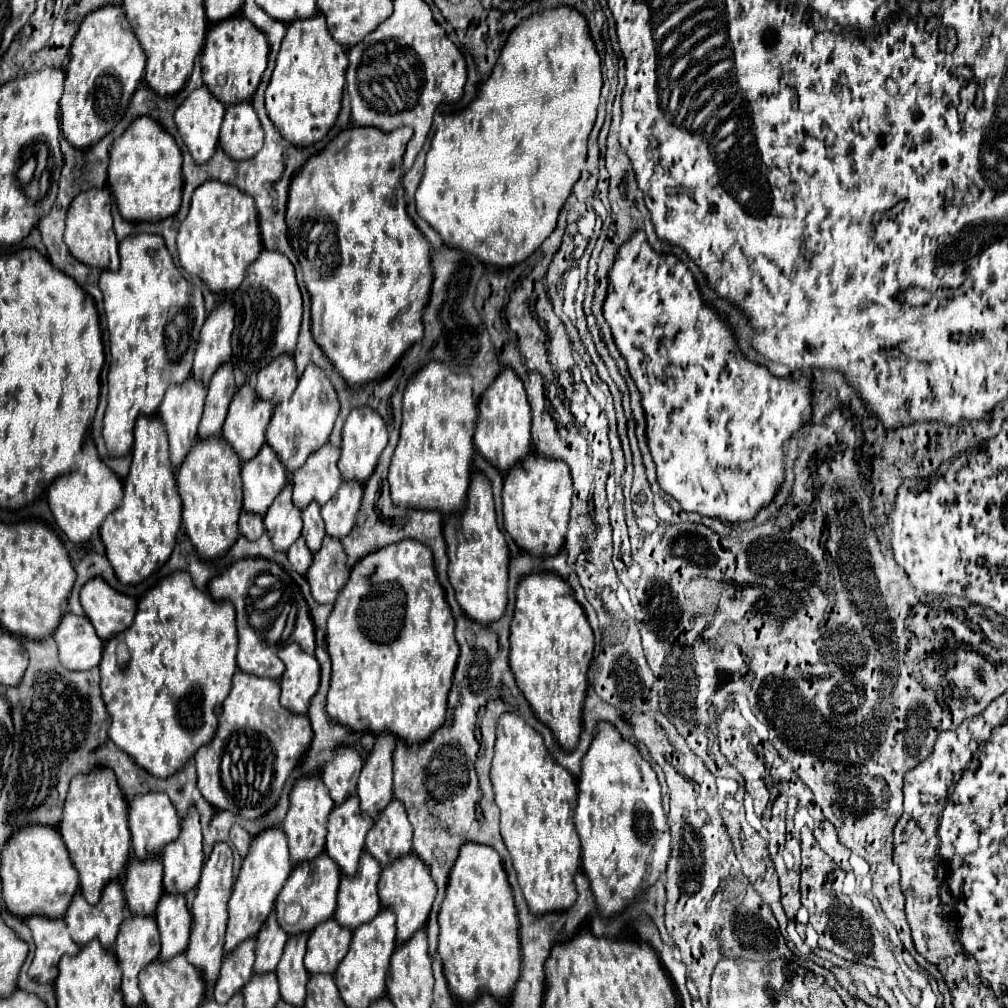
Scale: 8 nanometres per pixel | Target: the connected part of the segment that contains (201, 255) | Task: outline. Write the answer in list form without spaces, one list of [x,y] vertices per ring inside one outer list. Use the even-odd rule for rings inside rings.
[[[207,180],[201,184],[193,192],[187,218],[181,222],[177,250],[179,262],[189,276],[199,278],[213,292],[237,290],[245,278],[247,268],[263,250],[253,198],[237,186],[223,184],[219,180]]]

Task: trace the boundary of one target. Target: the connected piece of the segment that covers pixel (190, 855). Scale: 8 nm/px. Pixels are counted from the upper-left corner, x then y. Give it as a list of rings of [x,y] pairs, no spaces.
[[[197,810],[181,822],[181,834],[177,840],[167,844],[163,850],[163,886],[167,892],[187,894],[195,888],[203,868],[203,848],[201,848],[201,826]]]

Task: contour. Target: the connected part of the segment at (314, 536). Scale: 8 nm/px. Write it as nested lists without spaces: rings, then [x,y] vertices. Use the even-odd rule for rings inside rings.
[[[311,502],[303,510],[303,538],[311,552],[317,552],[325,538],[325,522],[323,522],[319,510],[321,510],[321,506],[315,502]]]

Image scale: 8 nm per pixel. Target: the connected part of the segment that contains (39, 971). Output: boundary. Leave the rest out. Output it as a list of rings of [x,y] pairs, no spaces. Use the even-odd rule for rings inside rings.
[[[29,916],[27,924],[35,940],[35,956],[29,976],[35,982],[55,982],[61,956],[75,956],[81,948],[71,940],[65,920],[49,920],[45,916]]]

